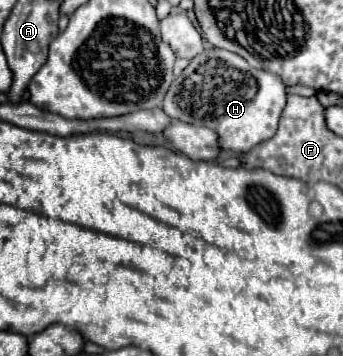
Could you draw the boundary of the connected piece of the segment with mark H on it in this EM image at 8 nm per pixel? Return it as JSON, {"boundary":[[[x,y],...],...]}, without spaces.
{"boundary":[[[220,48],[204,50],[202,54],[192,58],[190,66],[172,82],[172,90],[168,90],[164,98],[164,112],[170,118],[216,130],[220,136],[220,146],[224,150],[234,150],[234,152],[248,152],[256,144],[272,138],[278,130],[278,120],[280,120],[284,106],[286,106],[286,84],[282,82],[278,74],[252,68],[238,54],[220,50]]]}

